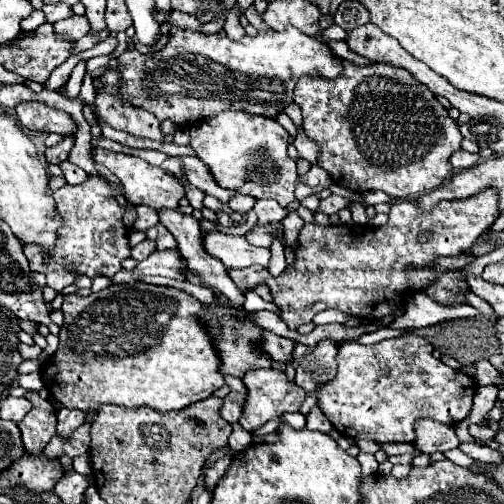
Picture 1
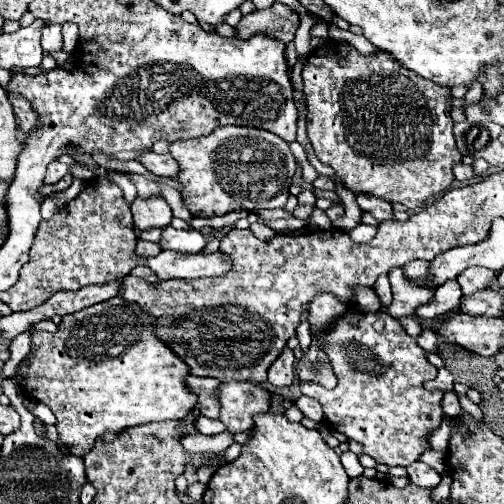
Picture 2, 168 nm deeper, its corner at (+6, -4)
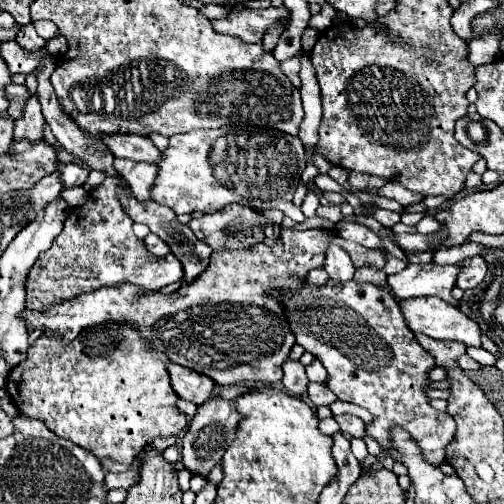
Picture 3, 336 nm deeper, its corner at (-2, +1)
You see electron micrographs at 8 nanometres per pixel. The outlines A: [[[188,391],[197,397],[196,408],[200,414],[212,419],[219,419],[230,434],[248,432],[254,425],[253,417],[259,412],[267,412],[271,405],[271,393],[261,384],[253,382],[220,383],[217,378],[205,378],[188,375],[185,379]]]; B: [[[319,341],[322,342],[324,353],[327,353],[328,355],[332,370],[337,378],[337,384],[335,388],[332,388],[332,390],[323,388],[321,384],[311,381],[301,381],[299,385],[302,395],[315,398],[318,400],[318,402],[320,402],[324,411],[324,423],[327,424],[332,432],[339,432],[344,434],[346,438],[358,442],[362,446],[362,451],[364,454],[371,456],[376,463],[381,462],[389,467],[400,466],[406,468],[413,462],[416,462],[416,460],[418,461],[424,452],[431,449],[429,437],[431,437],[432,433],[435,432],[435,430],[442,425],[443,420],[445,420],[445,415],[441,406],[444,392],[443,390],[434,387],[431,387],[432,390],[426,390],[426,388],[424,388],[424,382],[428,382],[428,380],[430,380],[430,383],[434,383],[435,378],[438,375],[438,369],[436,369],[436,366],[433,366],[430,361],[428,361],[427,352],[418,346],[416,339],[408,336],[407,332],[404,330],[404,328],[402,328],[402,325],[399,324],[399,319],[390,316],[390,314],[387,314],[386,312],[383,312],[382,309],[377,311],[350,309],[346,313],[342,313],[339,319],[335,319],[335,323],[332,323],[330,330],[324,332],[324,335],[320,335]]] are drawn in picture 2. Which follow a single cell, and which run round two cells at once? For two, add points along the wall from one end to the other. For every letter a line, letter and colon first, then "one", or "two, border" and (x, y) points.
A: two, border (220, 383), (216, 388), (216, 398), (219, 404), (218, 418)
B: one

